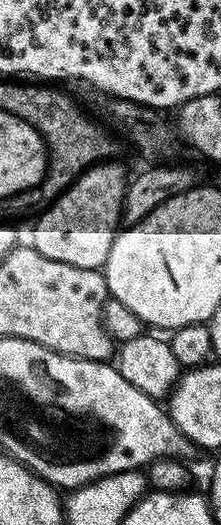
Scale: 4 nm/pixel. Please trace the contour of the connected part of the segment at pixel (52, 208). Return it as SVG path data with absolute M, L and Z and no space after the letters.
M109 159L88 168L60 197L47 206L48 210L37 219L36 226L32 229L30 245L38 251L38 255L46 255L46 259L54 259L58 263L70 263L70 267L103 270L110 255L110 247L122 225L124 196L130 180L129 174L124 174L123 167L115 163L115 160Z

